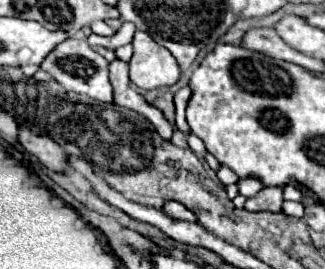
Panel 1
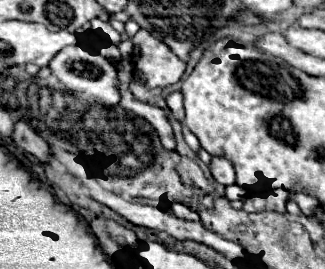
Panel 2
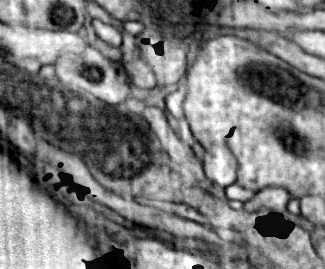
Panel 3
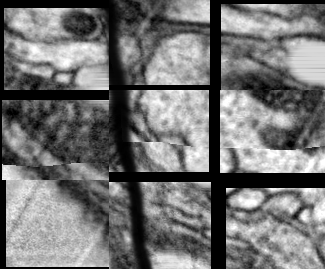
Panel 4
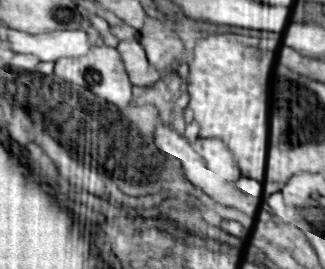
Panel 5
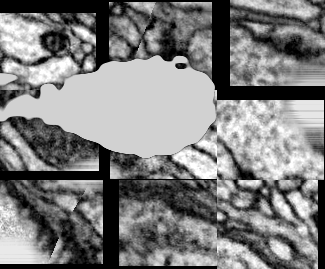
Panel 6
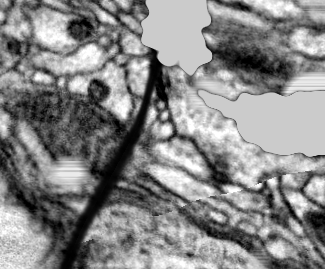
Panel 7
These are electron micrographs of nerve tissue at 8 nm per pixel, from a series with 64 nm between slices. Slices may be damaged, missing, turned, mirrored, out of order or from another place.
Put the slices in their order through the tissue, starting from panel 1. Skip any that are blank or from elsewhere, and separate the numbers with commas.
1, 2, 3, 4, 5, 6, 7

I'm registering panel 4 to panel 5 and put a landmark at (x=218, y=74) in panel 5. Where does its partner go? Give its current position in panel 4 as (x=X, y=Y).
(x=175, y=72)

